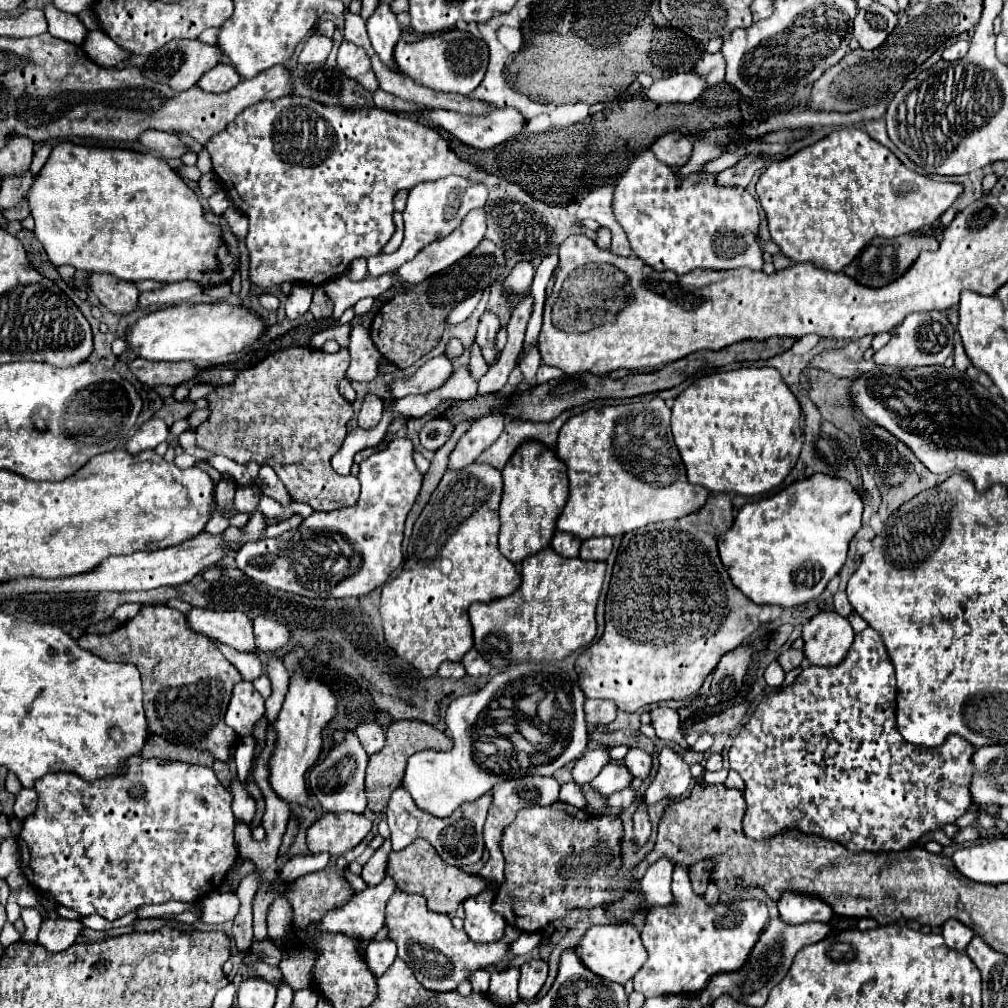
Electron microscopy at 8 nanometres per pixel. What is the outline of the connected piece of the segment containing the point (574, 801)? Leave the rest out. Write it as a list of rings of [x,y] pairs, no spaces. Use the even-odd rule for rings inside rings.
[[[569,781],[569,783],[565,783],[565,785],[561,787],[559,799],[561,799],[563,803],[569,803],[569,805],[579,807],[579,809],[583,809],[583,807],[587,805],[587,803],[585,803],[585,797],[583,797],[583,793],[581,793],[581,787],[579,787],[577,783],[573,783],[573,781]]]

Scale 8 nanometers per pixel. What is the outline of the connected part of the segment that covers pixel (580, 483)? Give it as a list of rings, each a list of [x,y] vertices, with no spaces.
[[[655,397],[651,401],[629,401],[625,405],[605,405],[601,409],[587,409],[587,411],[581,411],[579,415],[573,415],[571,419],[565,421],[565,425],[561,427],[559,431],[559,441],[557,441],[557,455],[561,461],[567,463],[567,475],[569,475],[569,499],[567,499],[567,505],[563,509],[563,513],[559,515],[557,519],[557,529],[559,531],[567,531],[567,533],[573,533],[577,535],[579,539],[589,539],[589,537],[601,537],[601,535],[609,535],[609,537],[617,537],[617,535],[623,535],[627,531],[633,531],[633,529],[639,529],[639,527],[645,527],[649,523],[659,523],[659,521],[667,521],[667,519],[679,519],[679,517],[685,517],[685,515],[691,515],[695,511],[699,511],[705,503],[707,503],[707,497],[709,497],[709,491],[705,487],[699,487],[699,485],[691,485],[687,481],[687,475],[685,475],[685,465],[681,461],[681,455],[677,451],[677,445],[673,441],[673,435],[671,435],[671,409],[665,405],[665,401],[661,397]]]

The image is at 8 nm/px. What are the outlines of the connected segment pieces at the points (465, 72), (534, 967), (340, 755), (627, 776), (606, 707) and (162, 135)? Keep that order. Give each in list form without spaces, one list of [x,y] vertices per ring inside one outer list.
[[[453,29],[453,31],[437,33],[437,37],[425,37],[415,43],[405,43],[401,39],[395,49],[395,61],[407,77],[429,89],[471,93],[479,87],[479,83],[485,77],[487,63],[489,63],[489,49],[483,39],[477,39],[467,31]]]
[[[531,959],[521,967],[519,979],[519,997],[523,1001],[531,1001],[541,991],[543,983],[547,981],[547,963],[541,959]]]
[[[347,729],[343,743],[335,745],[325,759],[315,763],[309,769],[309,787],[317,795],[321,807],[331,813],[341,813],[341,811],[353,811],[353,813],[363,813],[367,807],[367,799],[363,793],[363,781],[365,781],[365,769],[367,769],[367,753],[357,739],[355,731]]]
[[[609,763],[601,769],[601,773],[591,781],[591,787],[601,793],[601,795],[611,795],[615,791],[621,791],[625,787],[629,787],[631,783],[631,773],[625,769],[625,765],[621,763]]]
[[[587,699],[585,701],[585,717],[587,723],[601,727],[601,725],[609,725],[617,715],[617,707],[613,705],[613,701],[601,701],[601,699]]]
[[[149,129],[149,133],[139,137],[139,141],[159,157],[183,157],[187,153],[187,145],[173,133]]]

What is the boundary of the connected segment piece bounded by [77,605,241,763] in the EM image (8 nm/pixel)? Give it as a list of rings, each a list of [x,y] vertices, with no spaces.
[[[143,605],[131,621],[113,633],[87,633],[77,643],[105,661],[133,663],[139,669],[145,691],[143,709],[151,733],[169,741],[187,741],[189,747],[207,749],[215,759],[229,761],[237,733],[225,725],[225,707],[241,675],[209,637],[201,637],[185,625],[181,611],[167,605]]]

